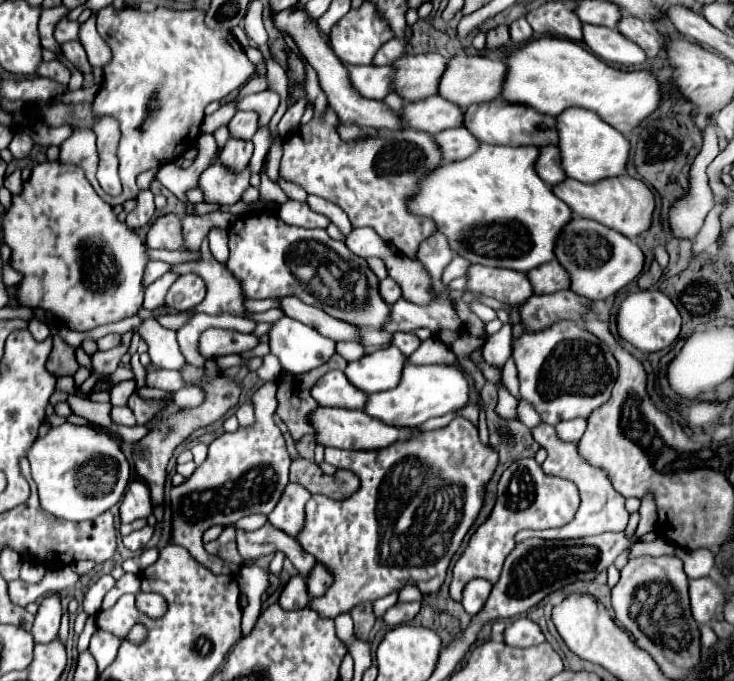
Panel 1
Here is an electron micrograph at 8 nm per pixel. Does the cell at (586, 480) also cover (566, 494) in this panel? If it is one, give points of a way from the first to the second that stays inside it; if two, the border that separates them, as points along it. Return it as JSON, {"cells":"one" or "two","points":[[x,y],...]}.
{"cells":"two","points":[[524,529],[544,530],[566,526],[573,520],[580,506],[581,495],[577,485],[566,478],[560,478],[557,474],[546,474],[541,465]]}

